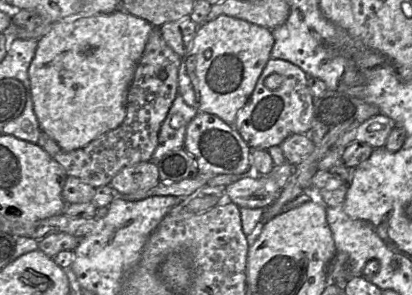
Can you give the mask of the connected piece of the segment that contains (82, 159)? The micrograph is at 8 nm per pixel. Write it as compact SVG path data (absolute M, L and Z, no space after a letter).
M154 27L128 90L127 114L122 124L88 145L72 151L63 150L43 131L37 144L63 167L68 176L76 177L94 188L110 185L113 177L124 167L151 161L158 146L161 126L178 95L181 60L182 57L166 43L160 28Z

